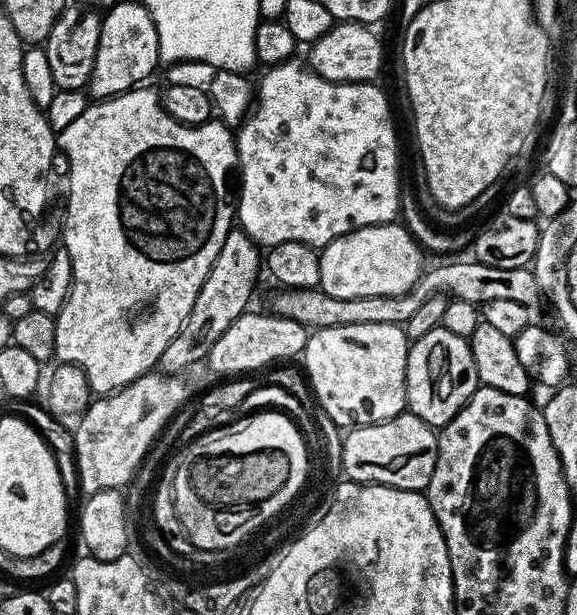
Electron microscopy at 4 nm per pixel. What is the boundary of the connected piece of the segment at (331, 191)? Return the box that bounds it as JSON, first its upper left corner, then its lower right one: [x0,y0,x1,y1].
[236,60,400,248]

